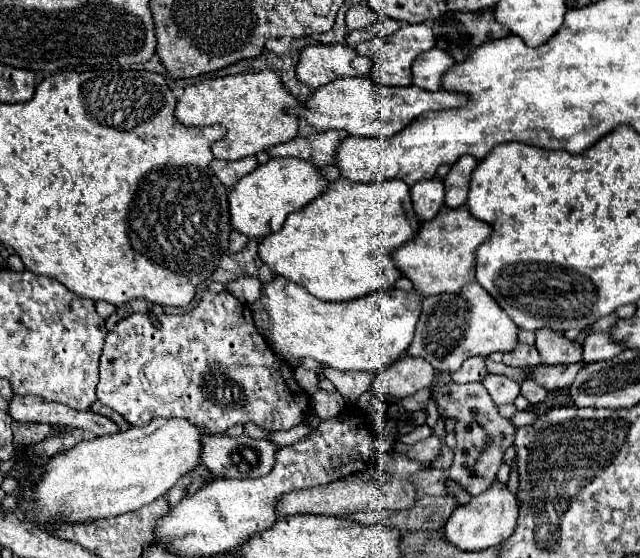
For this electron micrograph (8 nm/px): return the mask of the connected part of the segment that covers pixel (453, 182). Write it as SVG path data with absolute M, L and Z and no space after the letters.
M462 156L448 172L444 178L444 188L446 188L446 206L458 208L466 204L468 200L468 188L470 188L470 176L474 168L478 166L478 160L472 156Z

